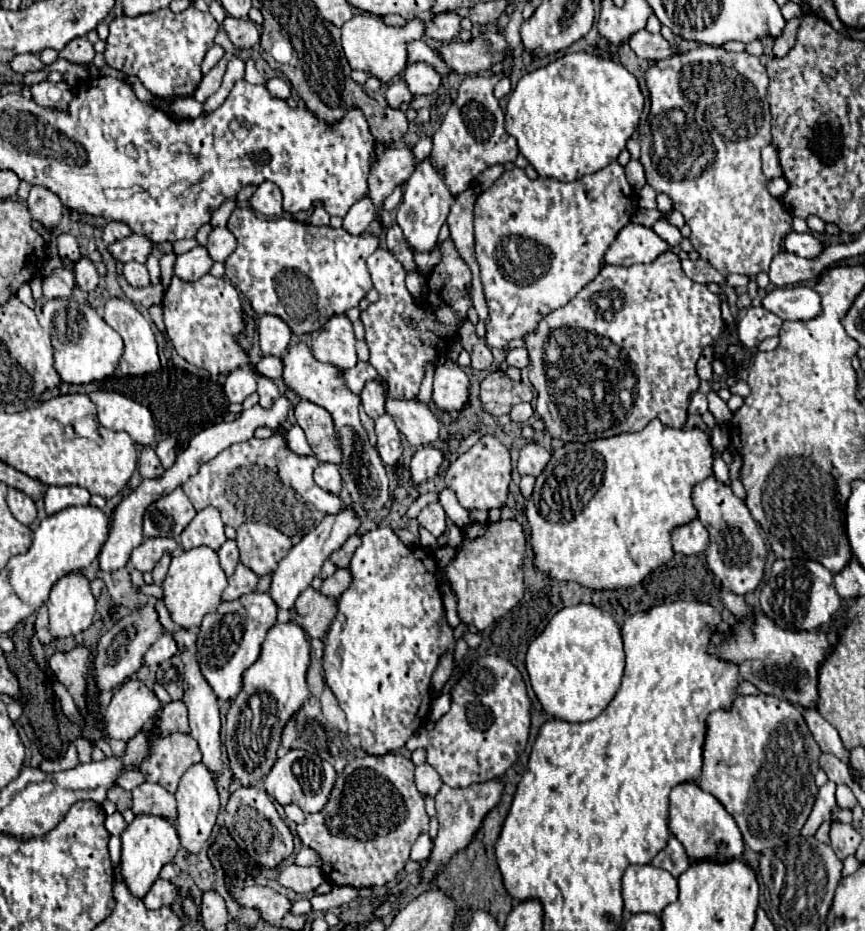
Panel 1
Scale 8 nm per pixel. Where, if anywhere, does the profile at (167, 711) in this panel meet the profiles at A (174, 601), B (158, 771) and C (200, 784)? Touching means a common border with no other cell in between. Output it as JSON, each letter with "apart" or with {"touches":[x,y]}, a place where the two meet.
{"A":"apart","B":{"touches":[170,732]},"C":"apart"}

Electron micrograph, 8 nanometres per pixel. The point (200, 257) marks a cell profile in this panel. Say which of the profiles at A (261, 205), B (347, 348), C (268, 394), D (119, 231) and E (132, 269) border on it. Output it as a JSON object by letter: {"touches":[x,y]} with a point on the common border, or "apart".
{"A":"apart","B":"apart","C":"apart","D":"apart","E":"apart"}

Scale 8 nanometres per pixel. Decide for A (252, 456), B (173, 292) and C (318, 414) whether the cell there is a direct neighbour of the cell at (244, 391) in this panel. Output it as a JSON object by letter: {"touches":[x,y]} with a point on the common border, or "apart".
{"A":"apart","B":{"touches":[234,370]},"C":"apart"}

